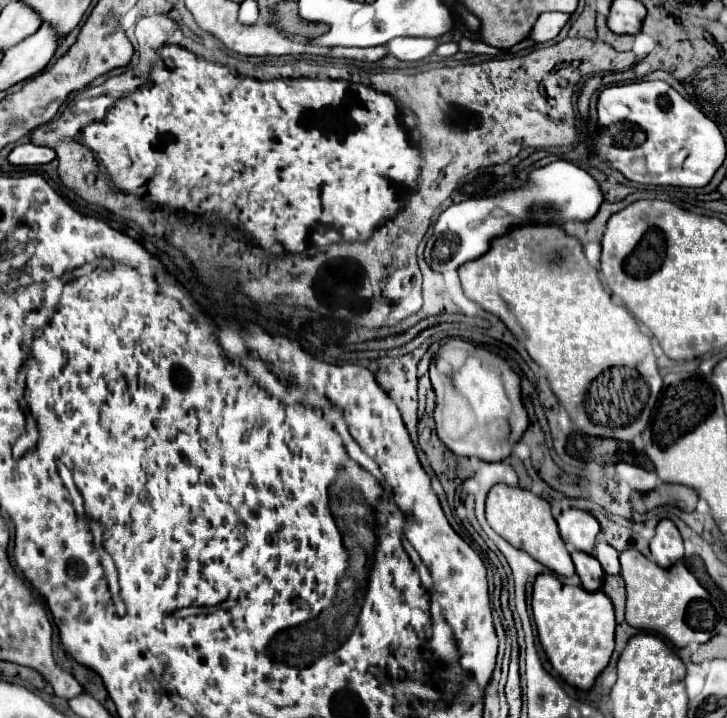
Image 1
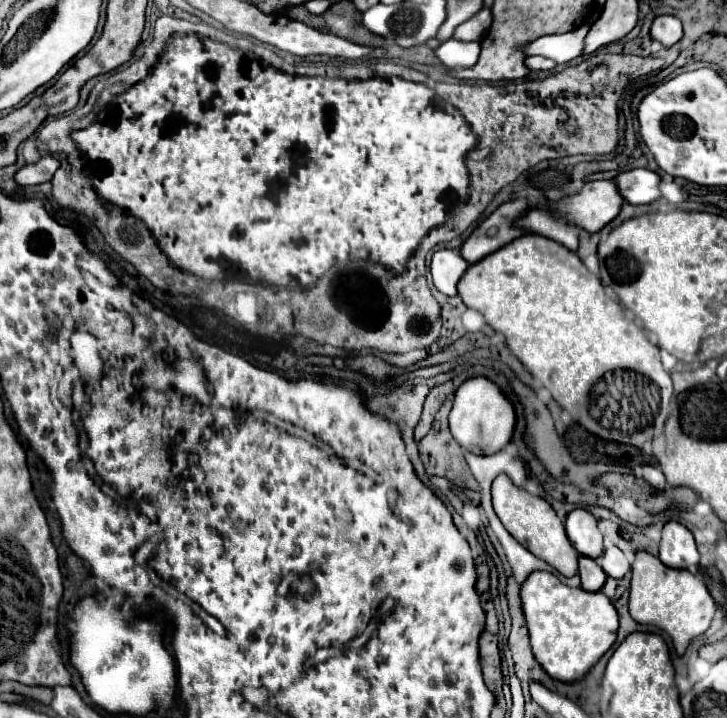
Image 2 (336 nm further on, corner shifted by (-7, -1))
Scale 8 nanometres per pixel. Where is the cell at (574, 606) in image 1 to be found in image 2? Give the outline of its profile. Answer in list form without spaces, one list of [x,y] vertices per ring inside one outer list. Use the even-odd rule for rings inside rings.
[[[532,572],[520,588],[520,598],[534,658],[554,680],[580,680],[616,640],[616,608],[600,592],[554,584],[554,574]]]

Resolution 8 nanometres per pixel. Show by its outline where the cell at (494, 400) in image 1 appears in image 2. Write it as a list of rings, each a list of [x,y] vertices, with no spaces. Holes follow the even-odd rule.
[[[476,376],[466,380],[454,398],[454,406],[450,410],[450,432],[454,440],[474,454],[496,454],[500,452],[512,438],[514,430],[514,408],[506,400],[506,396],[498,390],[494,382],[488,378]]]

